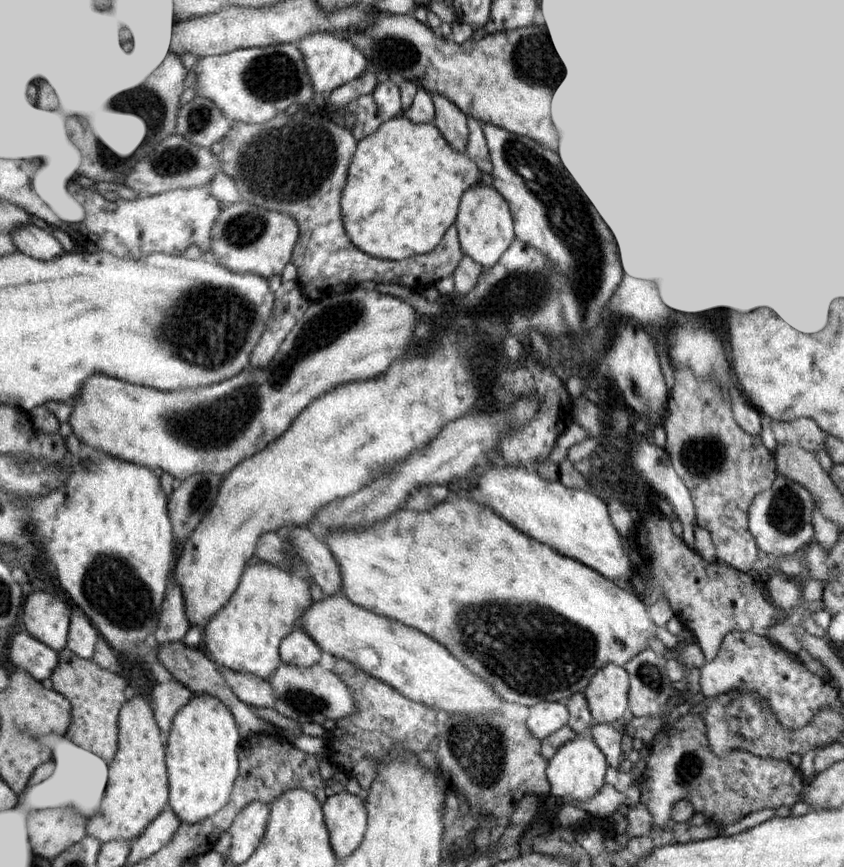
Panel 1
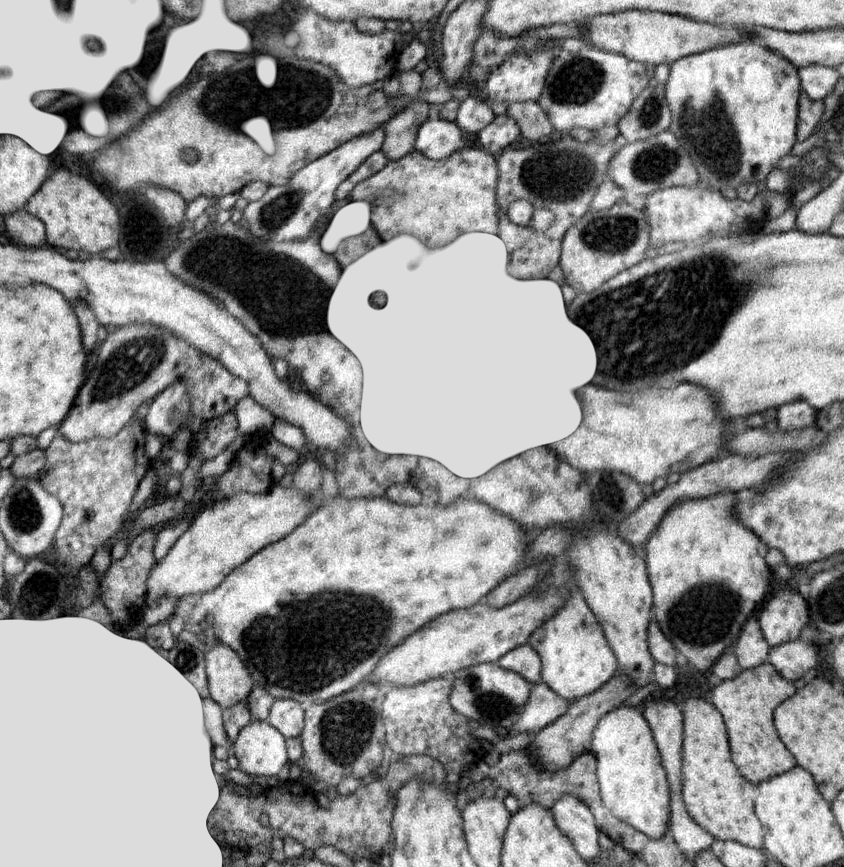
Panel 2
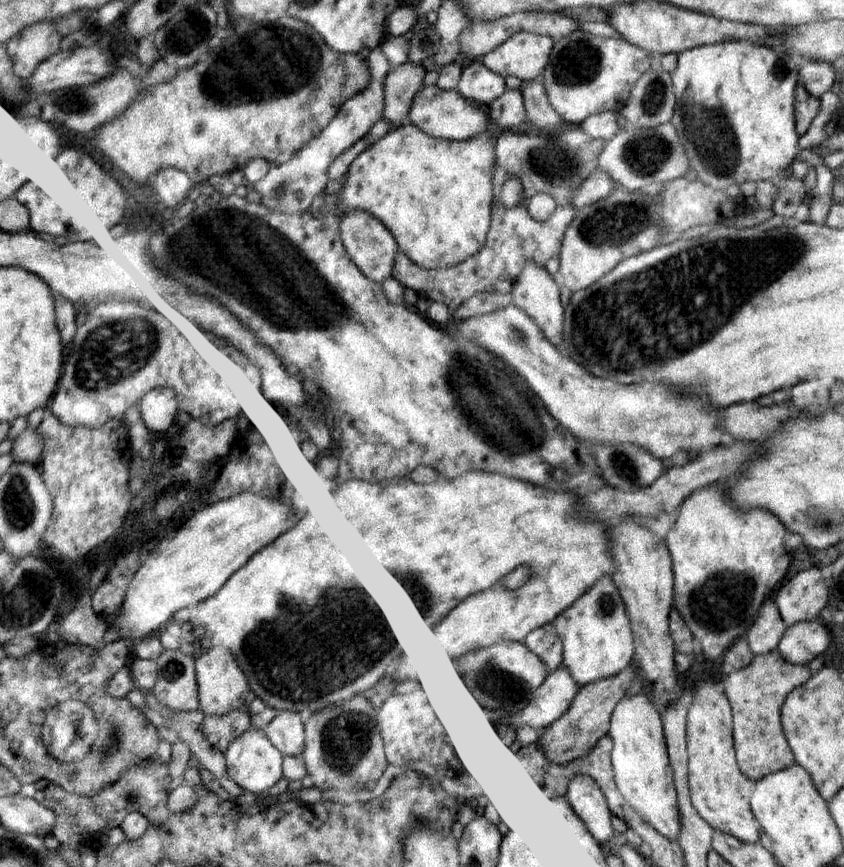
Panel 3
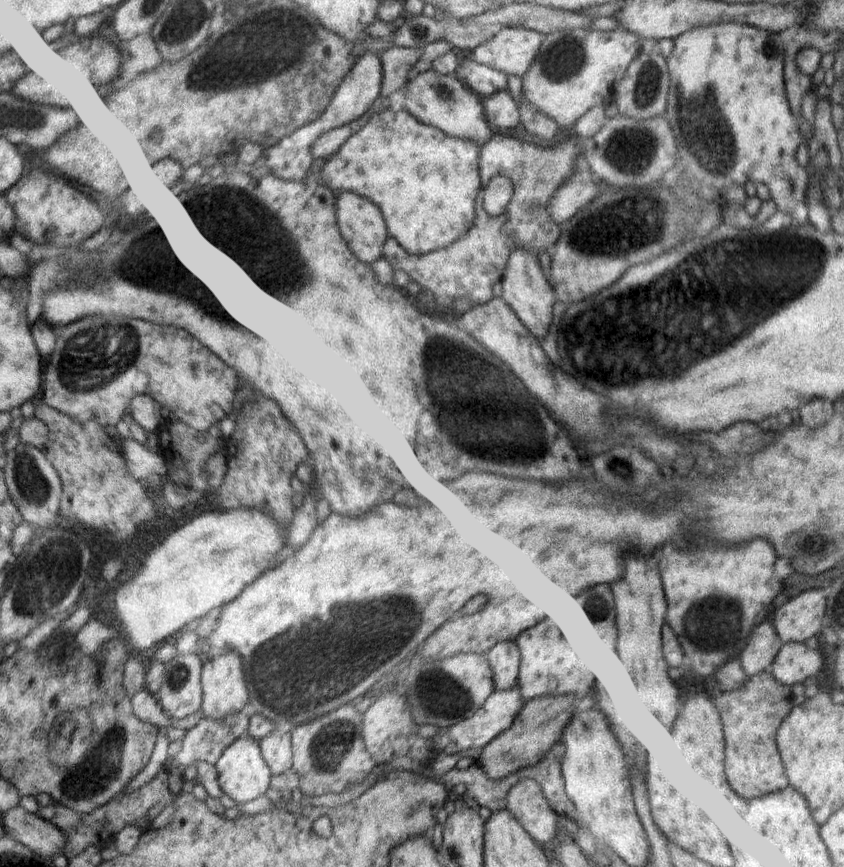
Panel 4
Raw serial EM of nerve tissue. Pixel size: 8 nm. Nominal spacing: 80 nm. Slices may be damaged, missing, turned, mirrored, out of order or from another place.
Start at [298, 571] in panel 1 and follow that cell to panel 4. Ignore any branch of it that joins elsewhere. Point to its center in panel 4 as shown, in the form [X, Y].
[558, 652]

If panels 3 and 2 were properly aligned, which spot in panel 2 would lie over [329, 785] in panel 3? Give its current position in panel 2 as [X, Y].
[326, 767]

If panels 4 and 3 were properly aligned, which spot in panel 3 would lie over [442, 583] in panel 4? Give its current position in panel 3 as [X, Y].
[463, 558]

